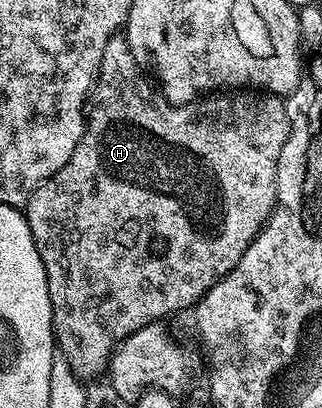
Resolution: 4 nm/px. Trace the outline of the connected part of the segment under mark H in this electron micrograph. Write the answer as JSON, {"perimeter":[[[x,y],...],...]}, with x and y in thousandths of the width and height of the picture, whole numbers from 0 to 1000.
{"perimeter":[[[388,83],[351,86],[304,162],[304,191],[286,216],[286,260],[273,272],[267,316],[255,324],[211,404],[199,404],[199,414],[177,419],[161,436],[137,441],[96,473],[75,510],[81,551],[106,583],[106,610],[124,620],[130,662],[149,689],[165,838],[189,877],[211,885],[233,919],[258,934],[298,926],[314,909],[320,917],[339,902],[354,858],[401,821],[447,806],[466,792],[512,784],[512,772],[540,772],[575,752],[599,755],[618,733],[640,725],[646,708],[658,708],[665,694],[730,662],[745,630],[758,630],[776,593],[823,556],[863,495],[863,397],[901,324],[901,289],[885,250],[866,235],[752,218],[736,228],[652,228],[606,250],[553,262],[506,238],[500,221],[478,216],[475,223],[466,216],[469,196],[441,194],[441,184],[444,167],[419,150],[410,120],[391,108]]]}

